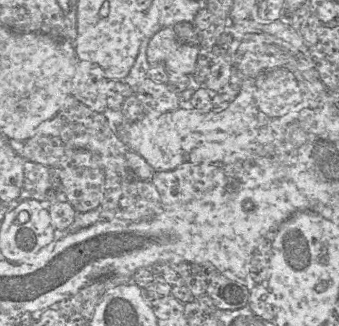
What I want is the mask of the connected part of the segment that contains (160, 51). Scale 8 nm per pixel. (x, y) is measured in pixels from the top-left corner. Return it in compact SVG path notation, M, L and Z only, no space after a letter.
M165 27L155 33L147 46L147 60L150 64L163 64L169 74L192 75L199 45L179 41L173 27Z

